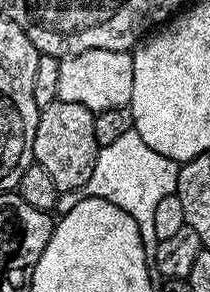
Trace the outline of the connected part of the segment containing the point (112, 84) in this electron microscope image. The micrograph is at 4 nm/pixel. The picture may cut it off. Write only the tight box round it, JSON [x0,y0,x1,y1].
[57,50,133,112]

